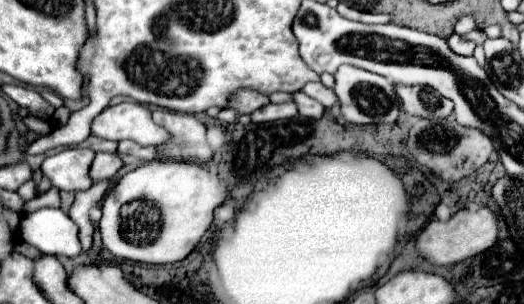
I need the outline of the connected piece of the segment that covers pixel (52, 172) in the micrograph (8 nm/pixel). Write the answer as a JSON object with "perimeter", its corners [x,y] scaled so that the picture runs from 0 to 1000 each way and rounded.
{"perimeter":[[[124,487],[101,513],[90,513],[78,539],[82,579],[109,625],[166,625],[174,618],[170,546],[181,520],[177,493],[162,487]]]}

